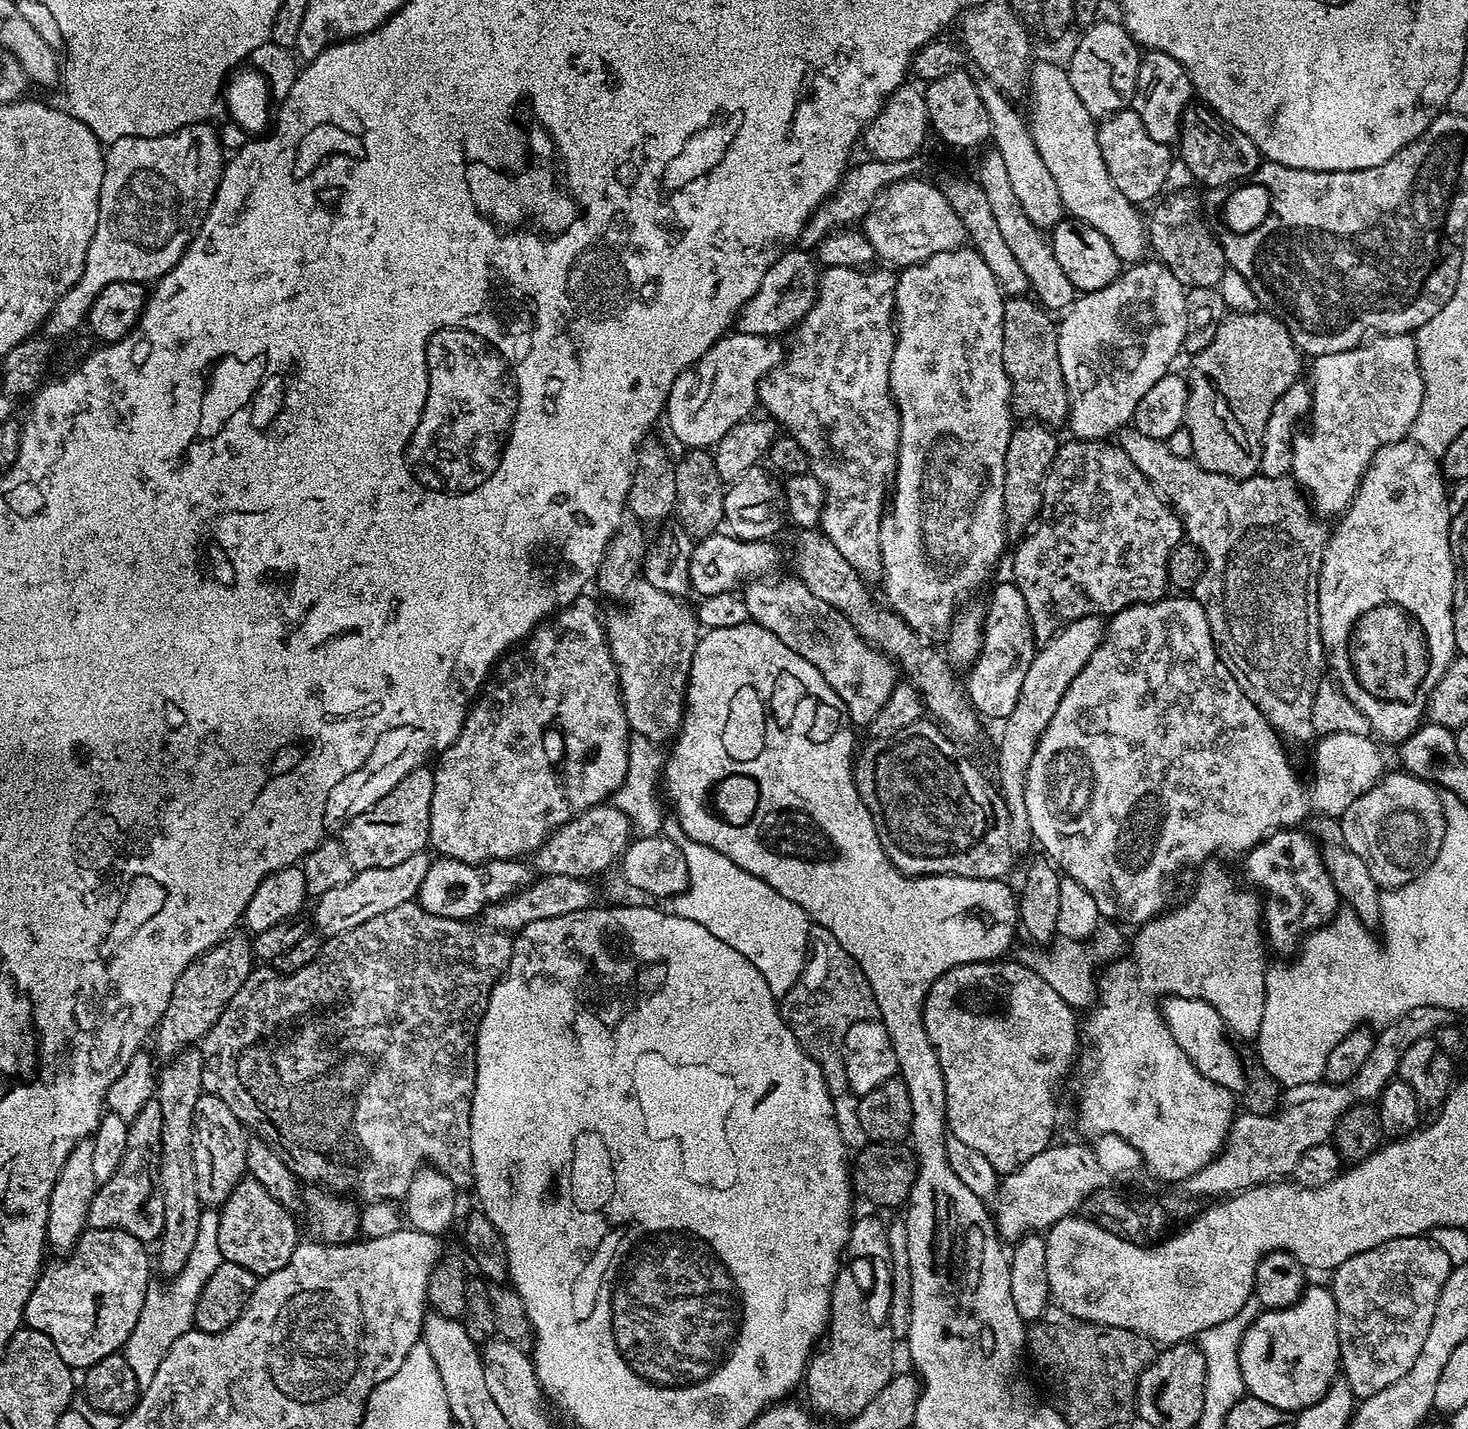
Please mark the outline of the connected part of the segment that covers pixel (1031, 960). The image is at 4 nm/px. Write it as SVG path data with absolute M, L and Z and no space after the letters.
M1106 918L1101 921L1101 925L1093 932L1092 939L1087 943L1070 939L1068 937L1057 937L1050 943L1048 950L1034 950L1026 948L1016 954L1019 963L1022 963L1035 971L1040 978L1045 979L1047 983L1059 995L1062 1000L1070 1005L1074 1010L1089 1009L1098 995L1098 984L1095 980L1095 970L1091 966L1104 960L1102 963L1112 963L1119 960L1128 948L1127 935L1124 936L1120 930L1121 925L1113 919Z

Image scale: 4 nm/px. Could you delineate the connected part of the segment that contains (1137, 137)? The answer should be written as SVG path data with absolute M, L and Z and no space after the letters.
M1131 107L1103 117L1099 121L1096 134L1098 150L1102 150L1102 162L1106 162L1106 170L1110 178L1114 178L1114 186L1118 186L1122 194L1126 194L1131 204L1144 206L1147 200L1155 201L1165 191L1164 183L1168 180L1172 160L1174 164L1173 149L1167 144L1154 142L1154 138L1146 134L1142 118L1138 118L1138 114L1132 111Z

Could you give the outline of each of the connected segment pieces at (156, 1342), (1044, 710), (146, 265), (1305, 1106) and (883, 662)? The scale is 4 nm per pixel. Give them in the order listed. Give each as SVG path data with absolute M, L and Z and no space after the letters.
M201 1211L198 1242L194 1242L194 1250L186 1266L182 1266L180 1273L167 1281L168 1288L152 1286L148 1289L142 1314L138 1314L138 1322L122 1349L126 1362L130 1362L130 1370L134 1370L134 1378L138 1378L142 1386L149 1384L154 1374L158 1374L158 1366L162 1366L162 1358L166 1358L172 1343L182 1334L193 1331L196 1303L202 1294L202 1286L206 1286L210 1274L214 1274L216 1267L222 1263L218 1250L219 1225L220 1217L215 1211Z
M1083 616L1064 625L1052 640L1047 641L1037 651L1034 662L1030 662L1030 670L1026 670L1026 679L1022 681L1018 702L1014 710L1010 710L1010 714L1002 721L1001 728L1004 729L1000 732L996 768L1000 771L1000 788L1004 791L1002 804L1007 808L1013 825L1024 826L1028 822L1024 791L1030 758L1034 758L1034 750L1046 726L1050 726L1050 718L1054 718L1054 713L1058 711L1058 702L1062 702L1070 682L1078 678L1082 666L1090 662L1090 654L1094 654L1094 650L1098 650L1104 640L1105 627L1105 621L1100 616Z
M208 122L191 124L158 138L118 138L118 142L107 145L102 186L98 194L98 226L94 230L90 250L86 250L82 278L78 278L74 287L58 298L56 308L42 325L45 337L60 342L79 324L81 327L87 321L94 298L98 298L100 291L110 286L110 282L155 282L179 262L192 241L198 217L214 198L224 172L226 152L220 146L217 129L210 125Z
M1414 1007L1385 1025L1375 1035L1370 1057L1366 1058L1365 1065L1354 1078L1345 1083L1325 1080L1303 1083L1302 1086L1285 1089L1273 1113L1239 1113L1232 1121L1219 1155L1189 1177L1186 1181L1187 1191L1204 1198L1218 1194L1232 1196L1247 1188L1291 1175L1306 1151L1327 1143L1335 1135L1337 1123L1346 1110L1358 1103L1371 1103L1379 1099L1385 1086L1399 1073L1402 1054L1406 1049L1426 1036L1435 1035L1437 1029L1446 1024L1449 1018L1449 1011L1444 1007Z
M797 577L776 582L751 581L742 597L753 623L770 629L790 650L802 654L826 678L831 689L842 698L853 725L871 725L898 683L898 668L891 657L857 634L845 615L818 598Z

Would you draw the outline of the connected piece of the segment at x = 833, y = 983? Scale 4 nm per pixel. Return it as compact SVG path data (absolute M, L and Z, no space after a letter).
M819 926L809 927L808 958L800 971L798 982L794 982L791 990L782 997L779 1006L790 1034L794 1034L802 1050L806 1050L810 1058L814 1058L818 1070L822 1070L822 1078L826 1082L826 1090L830 1090L836 1120L840 1123L840 1132L845 1141L861 1139L856 1113L858 1097L846 1078L844 1039L846 1030L850 1030L854 1022L877 1019L880 1011L866 974L862 974L856 959L842 950L838 938L834 938L830 930Z

